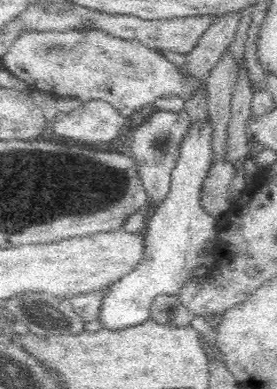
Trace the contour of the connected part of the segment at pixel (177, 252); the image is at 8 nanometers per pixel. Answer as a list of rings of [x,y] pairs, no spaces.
[[[206,118],[206,122],[193,122],[190,132],[182,140],[180,156],[171,174],[170,192],[150,214],[142,232],[145,237],[145,260],[130,275],[108,289],[98,316],[103,328],[124,330],[150,321],[151,305],[158,296],[179,296],[186,280],[197,268],[207,268],[208,272],[218,270],[214,258],[200,255],[202,248],[218,234],[218,220],[204,211],[200,204],[202,184],[212,166],[212,133],[211,121]]]

